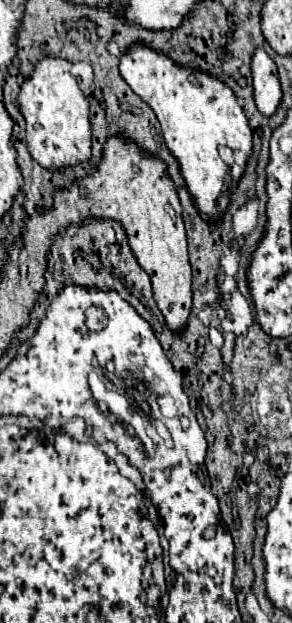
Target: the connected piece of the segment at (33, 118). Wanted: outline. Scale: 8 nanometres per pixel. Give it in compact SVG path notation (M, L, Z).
M43 56L35 64L27 82L21 84L17 102L27 122L27 146L33 160L37 160L43 168L61 168L89 160L89 104L79 88L77 78L71 74L69 60L59 56Z

